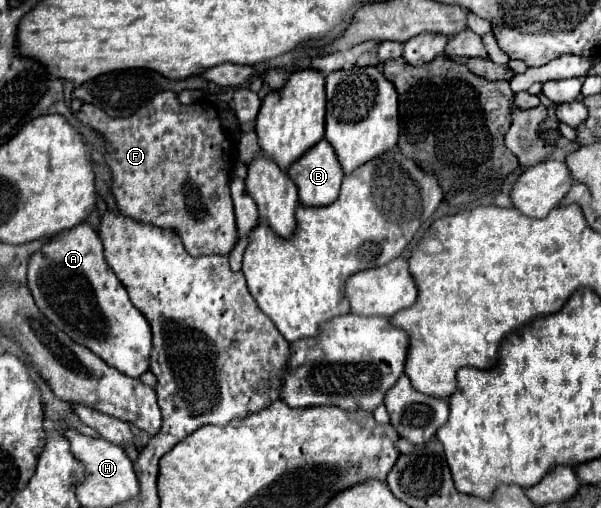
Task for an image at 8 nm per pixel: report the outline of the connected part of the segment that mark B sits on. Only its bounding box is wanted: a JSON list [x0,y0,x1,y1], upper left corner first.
[288,140,344,208]

